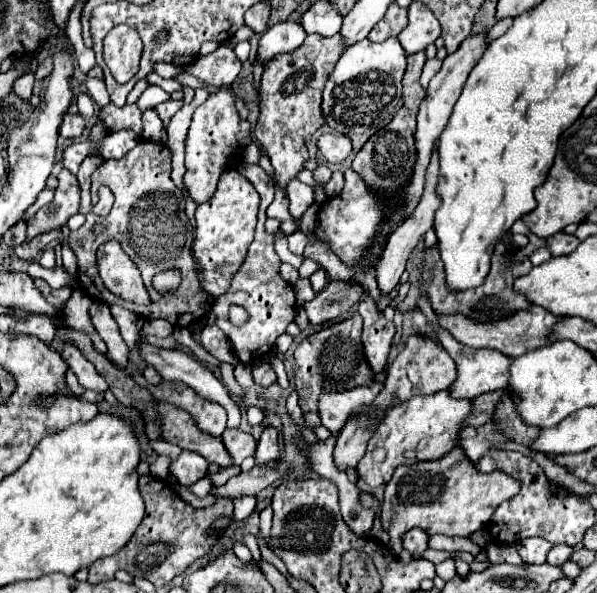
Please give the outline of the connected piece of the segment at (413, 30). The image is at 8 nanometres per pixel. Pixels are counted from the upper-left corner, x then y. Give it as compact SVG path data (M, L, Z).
M412 2L408 8L408 26L398 34L404 52L416 54L420 50L426 50L426 46L432 44L438 36L440 24L432 12L424 4Z

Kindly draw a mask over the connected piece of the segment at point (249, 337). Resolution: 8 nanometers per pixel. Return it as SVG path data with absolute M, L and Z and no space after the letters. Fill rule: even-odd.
M240 164L240 174L244 174L252 186L256 188L256 192L260 194L260 210L258 210L258 224L256 224L256 236L248 248L246 260L242 262L240 270L236 272L236 276L232 278L232 284L228 288L226 294L218 296L212 312L216 314L216 326L228 336L228 340L232 342L238 358L244 364L256 364L256 360L262 360L268 352L270 352L270 342L272 348L276 344L276 338L286 330L286 326L292 322L294 318L294 288L292 284L288 284L282 276L280 276L280 258L274 252L274 240L272 236L266 234L264 230L264 222L266 222L266 208L270 206L272 198L274 198L274 184L270 182L268 174L256 164ZM236 304L246 308L248 312L248 322L242 326L232 326L228 320L228 308Z

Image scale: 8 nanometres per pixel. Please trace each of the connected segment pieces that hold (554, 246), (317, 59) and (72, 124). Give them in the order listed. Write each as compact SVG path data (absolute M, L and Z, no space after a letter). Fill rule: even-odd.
M560 232L560 234L556 234L556 236L546 240L546 246L552 252L552 256L570 254L570 252L576 250L578 244L580 244L580 240L574 234L564 234L564 232Z
M340 34L332 38L306 36L306 40L288 54L278 54L264 64L260 88L260 116L258 116L258 142L266 150L276 178L282 188L304 168L308 150L304 142L324 124L320 112L320 96L334 64L342 54Z
M68 112L64 118L64 124L60 126L60 136L62 138L78 138L86 128L84 118L78 112Z

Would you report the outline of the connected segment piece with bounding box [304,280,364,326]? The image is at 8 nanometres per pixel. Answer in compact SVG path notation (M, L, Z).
M330 280L326 284L326 288L322 288L314 300L304 304L304 312L308 316L310 324L326 324L332 322L334 318L338 318L340 314L346 314L360 298L364 296L364 292L354 284L348 286L346 282L338 282L338 280Z

